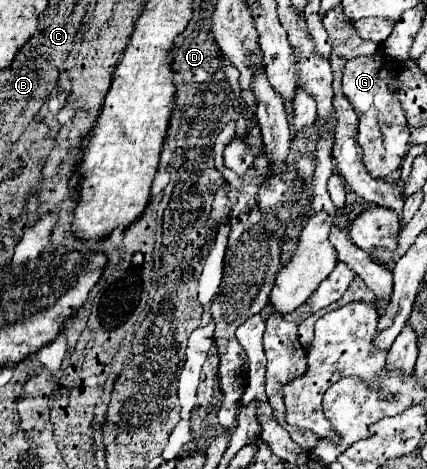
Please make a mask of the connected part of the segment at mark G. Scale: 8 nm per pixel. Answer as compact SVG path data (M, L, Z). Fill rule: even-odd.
M379 50L379 58L353 58L343 70L343 94L359 116L357 144L363 148L363 166L373 178L385 178L391 172L399 170L409 144L403 108L397 96L389 94L387 90L387 66L399 68L401 64L393 58L387 58L387 54Z

